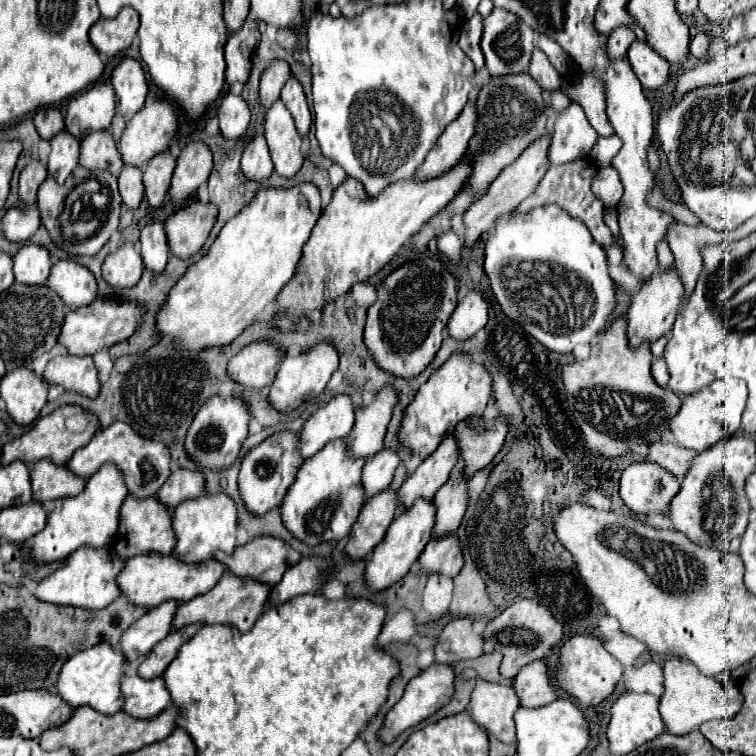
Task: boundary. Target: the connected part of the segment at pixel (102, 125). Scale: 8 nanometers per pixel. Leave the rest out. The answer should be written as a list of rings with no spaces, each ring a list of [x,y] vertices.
[[[95,83],[87,93],[73,97],[65,115],[65,129],[77,139],[111,127],[115,115],[115,91],[111,83]]]

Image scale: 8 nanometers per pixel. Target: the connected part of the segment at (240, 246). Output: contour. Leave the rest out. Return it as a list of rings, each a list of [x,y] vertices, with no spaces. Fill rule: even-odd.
[[[301,183],[291,189],[259,189],[255,199],[227,225],[221,229],[209,251],[193,263],[187,273],[175,283],[175,287],[169,291],[163,307],[157,313],[157,333],[159,337],[169,337],[179,351],[193,351],[199,353],[209,347],[225,347],[235,337],[243,333],[245,327],[249,327],[257,315],[263,311],[263,307],[273,301],[279,293],[279,289],[291,281],[295,275],[295,267],[299,263],[303,245],[307,243],[311,229],[315,227],[315,221],[321,213],[321,197],[319,189],[313,183]]]

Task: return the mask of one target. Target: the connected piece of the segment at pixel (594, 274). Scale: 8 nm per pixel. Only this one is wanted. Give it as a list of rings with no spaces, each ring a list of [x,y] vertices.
[[[545,205],[529,213],[509,213],[499,217],[493,233],[489,233],[485,239],[483,267],[503,313],[513,321],[519,321],[527,333],[555,353],[571,353],[575,345],[591,343],[603,331],[615,307],[615,285],[607,271],[603,245],[595,243],[587,227],[569,217],[569,213],[557,205]]]

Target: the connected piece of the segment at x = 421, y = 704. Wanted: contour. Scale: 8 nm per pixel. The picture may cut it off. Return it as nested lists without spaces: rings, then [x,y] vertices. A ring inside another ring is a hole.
[[[431,665],[421,675],[417,675],[415,679],[411,679],[407,683],[407,687],[405,687],[403,697],[387,713],[383,727],[377,731],[381,743],[385,743],[385,745],[393,743],[405,729],[411,729],[411,727],[419,725],[429,715],[433,715],[437,709],[441,709],[443,705],[447,705],[449,699],[451,699],[451,695],[453,695],[453,679],[455,679],[455,675],[453,675],[453,669],[449,665]]]

